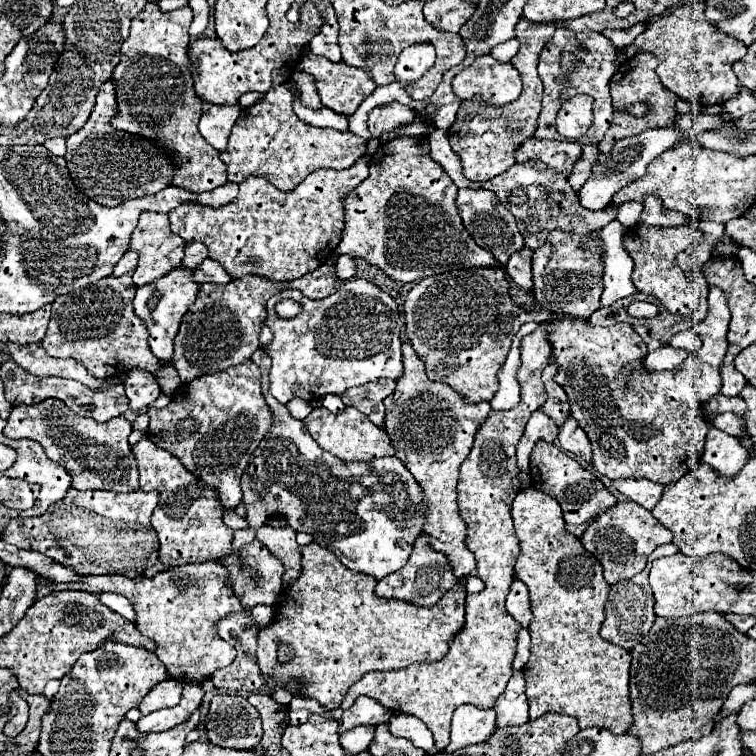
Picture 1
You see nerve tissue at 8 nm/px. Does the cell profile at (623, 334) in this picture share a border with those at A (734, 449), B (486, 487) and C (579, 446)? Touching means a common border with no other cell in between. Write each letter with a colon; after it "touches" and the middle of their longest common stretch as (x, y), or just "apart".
A: touches (703, 445)
B: touches (549, 342)
C: touches (586, 435)

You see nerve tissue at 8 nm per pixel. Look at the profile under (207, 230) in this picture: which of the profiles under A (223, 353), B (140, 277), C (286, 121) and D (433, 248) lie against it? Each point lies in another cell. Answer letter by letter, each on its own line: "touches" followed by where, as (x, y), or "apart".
A: touches (283, 281)
B: touches (174, 232)
C: touches (302, 181)
D: touches (344, 209)

